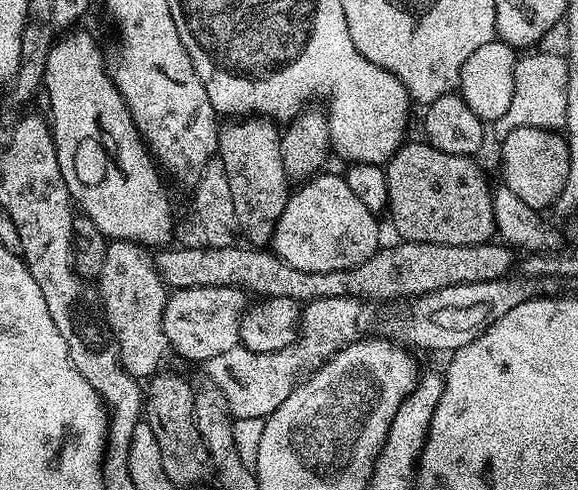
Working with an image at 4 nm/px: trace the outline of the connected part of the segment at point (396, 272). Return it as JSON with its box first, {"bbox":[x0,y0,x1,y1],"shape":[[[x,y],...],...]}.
{"bbox":[153,242,516,302],"shape":[[[397,242],[391,248],[379,247],[378,251],[372,254],[364,262],[360,262],[351,268],[344,270],[328,270],[327,272],[305,272],[296,270],[296,266],[288,266],[275,256],[273,251],[263,250],[258,246],[245,246],[238,248],[234,244],[212,248],[174,248],[167,247],[165,250],[158,250],[153,253],[154,265],[167,289],[177,290],[180,288],[236,288],[245,290],[247,293],[259,292],[259,297],[288,298],[295,302],[313,302],[324,298],[340,298],[350,296],[353,300],[364,300],[367,302],[379,302],[378,300],[398,300],[401,296],[413,298],[423,296],[429,292],[439,292],[442,288],[456,286],[457,284],[471,284],[472,282],[492,282],[509,277],[510,272],[516,268],[516,255],[513,247],[502,242],[487,242],[485,244],[473,244],[472,246],[444,246],[432,242]]]}

